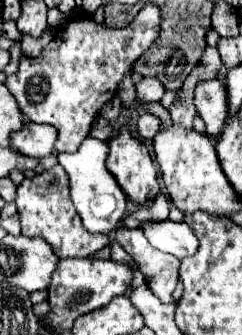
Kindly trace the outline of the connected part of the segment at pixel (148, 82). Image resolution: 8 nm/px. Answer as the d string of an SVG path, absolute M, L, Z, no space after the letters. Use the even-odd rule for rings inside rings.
M144 78L140 84L136 84L136 102L160 102L164 96L164 86L156 78Z

